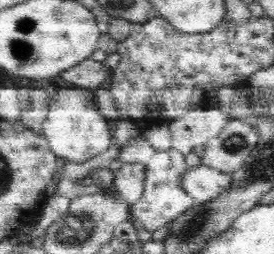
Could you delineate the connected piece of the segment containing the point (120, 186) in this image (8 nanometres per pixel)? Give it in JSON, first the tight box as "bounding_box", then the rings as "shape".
{"bounding_box":[114,163,146,205],"shape":[[[122,163],[114,172],[114,184],[120,197],[129,205],[135,204],[144,193],[146,169],[139,163]]]}

